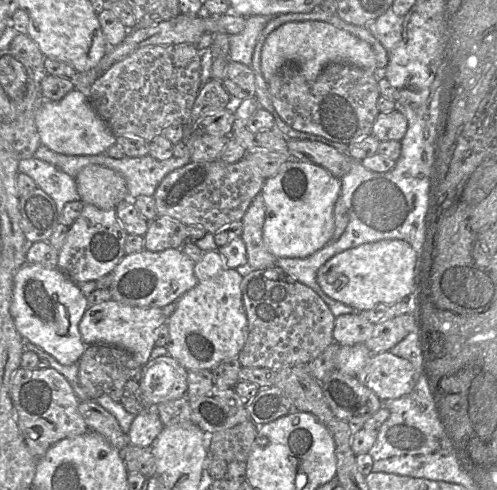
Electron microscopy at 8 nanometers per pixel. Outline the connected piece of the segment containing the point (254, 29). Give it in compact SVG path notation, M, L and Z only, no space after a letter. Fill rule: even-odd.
M250 16L246 18L244 30L237 35L229 35L229 61L242 63L252 68L252 59L258 38L273 16Z

